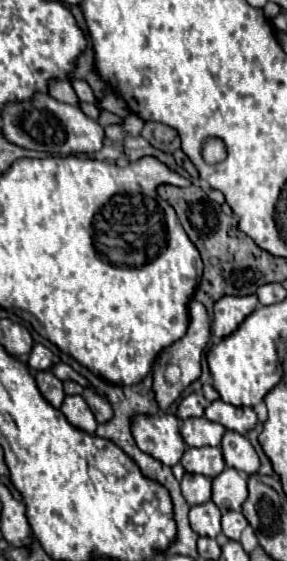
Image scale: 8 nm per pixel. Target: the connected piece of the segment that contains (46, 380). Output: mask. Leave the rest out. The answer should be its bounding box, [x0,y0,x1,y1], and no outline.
[35,370,65,408]

